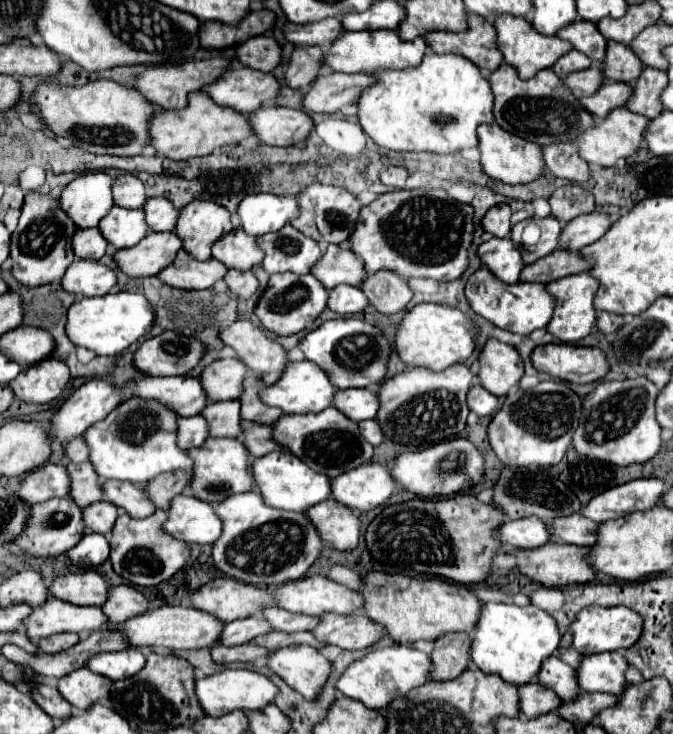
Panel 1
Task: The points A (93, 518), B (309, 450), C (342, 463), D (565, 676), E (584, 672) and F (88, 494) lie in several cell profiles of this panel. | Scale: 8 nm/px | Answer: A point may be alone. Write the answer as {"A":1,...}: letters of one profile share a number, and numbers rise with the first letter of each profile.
{"A":1,"B":2,"C":2,"D":3,"E":4,"F":5}

